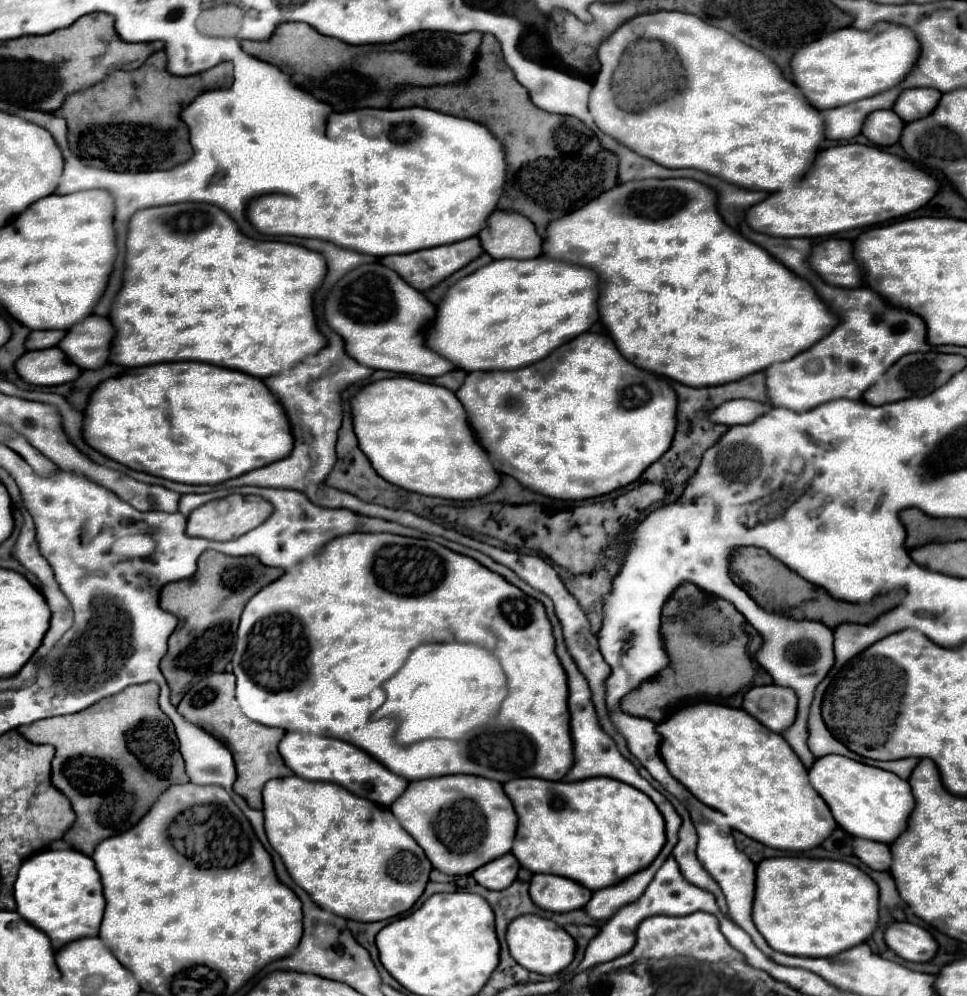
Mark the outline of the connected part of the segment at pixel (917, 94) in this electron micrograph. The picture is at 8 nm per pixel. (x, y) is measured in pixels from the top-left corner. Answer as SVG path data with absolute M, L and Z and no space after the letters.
M906 89L898 97L894 111L906 123L910 123L910 121L928 117L934 111L934 107L938 105L940 97L942 97L942 93L936 89Z

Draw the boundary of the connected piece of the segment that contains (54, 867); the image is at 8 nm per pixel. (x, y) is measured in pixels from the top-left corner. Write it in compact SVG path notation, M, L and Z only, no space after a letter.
M46 849L28 859L20 867L14 883L14 897L18 913L38 929L44 929L54 949L60 949L76 939L96 937L106 907L94 861L74 849Z

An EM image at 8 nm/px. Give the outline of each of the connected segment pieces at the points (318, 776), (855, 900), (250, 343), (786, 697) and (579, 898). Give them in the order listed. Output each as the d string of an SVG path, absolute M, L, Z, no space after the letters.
M286 733L278 745L278 751L284 763L298 777L308 779L308 781L338 783L346 787L350 793L370 799L384 807L390 807L392 801L396 801L396 797L400 797L400 793L404 793L404 789L408 787L408 781L404 781L404 777L394 775L392 771L384 769L384 765L380 765L376 759L372 759L368 753L340 739L320 737L320 735L310 735L310 733Z
M808 857L764 859L756 869L754 925L772 949L800 957L834 957L868 937L880 921L878 885L858 867Z
M176 203L176 205L164 205L164 207L150 207L144 211L138 211L130 219L128 239L126 239L126 273L124 273L124 285L120 293L116 295L112 303L112 325L116 325L116 345L112 345L112 363L124 365L124 367L142 367L142 365L154 365L164 361L204 361L214 365L226 365L228 369L238 369L254 377L270 377L282 371L292 369L300 361L304 361L310 355L316 355L324 343L326 337L318 331L314 309L312 309L312 297L316 289L320 289L324 277L326 277L326 259L324 255L310 251L306 247L294 245L294 243L282 243L282 241L264 241L256 243L246 239L238 225L218 207L208 203Z
M764 685L752 687L744 695L744 711L756 717L774 733L784 733L796 719L798 697L788 687Z
M532 875L530 881L530 897L534 905L544 911L552 913L568 913L582 909L592 891L576 885L576 881L568 881L566 877L552 877L552 875Z

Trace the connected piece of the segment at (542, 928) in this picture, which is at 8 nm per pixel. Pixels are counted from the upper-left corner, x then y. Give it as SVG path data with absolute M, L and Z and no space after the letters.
M520 915L520 917L516 917L508 925L506 939L508 939L510 955L514 957L514 961L518 965L522 965L524 969L540 973L540 975L556 975L562 969L566 969L574 959L574 949L576 949L574 939L568 933L564 933L564 929L558 927L554 921L544 919L540 915Z

